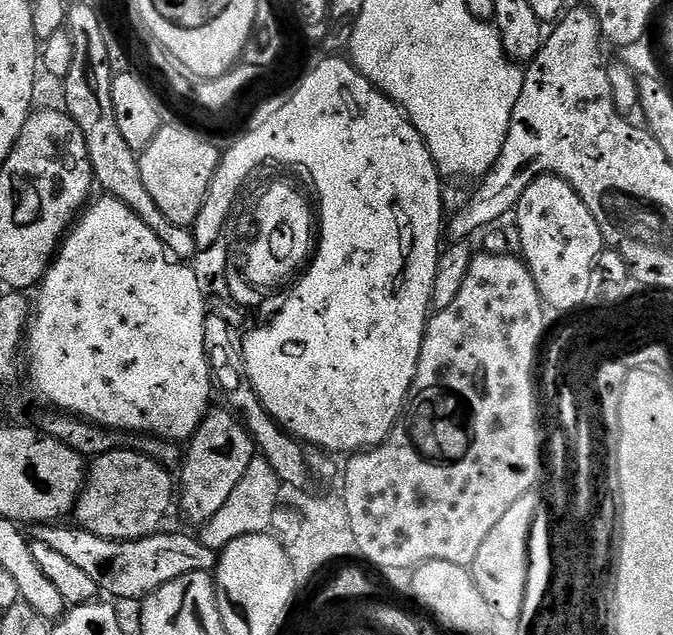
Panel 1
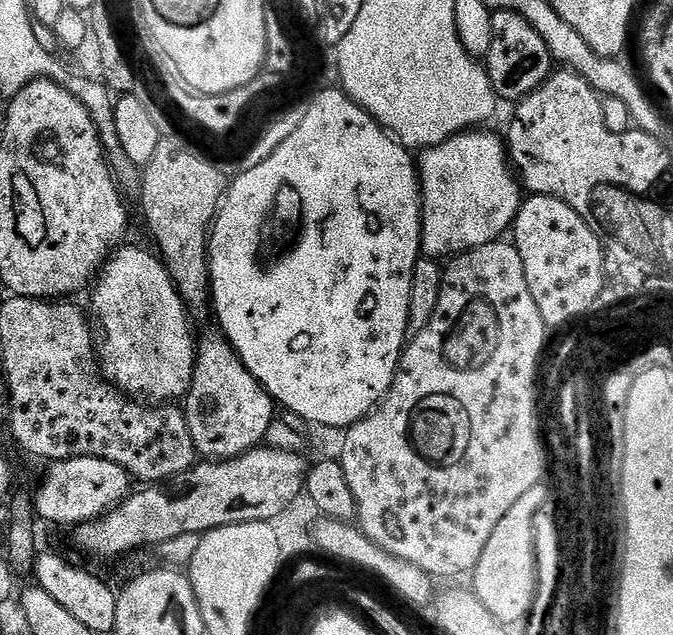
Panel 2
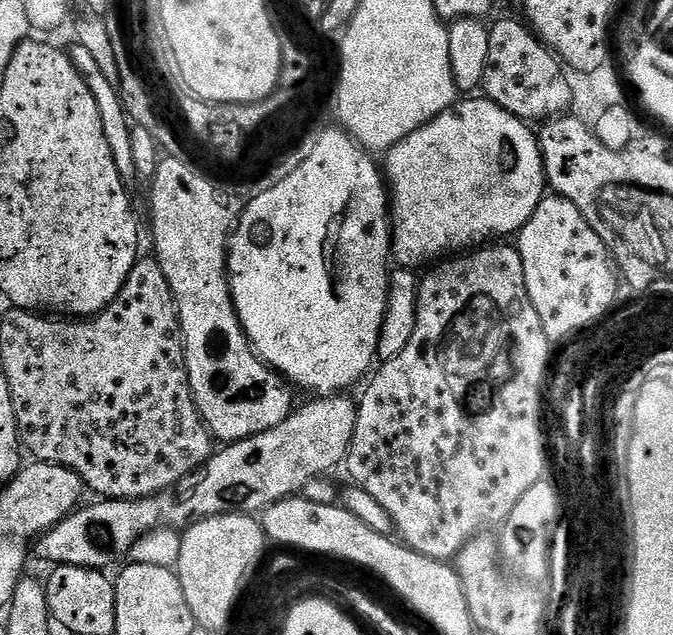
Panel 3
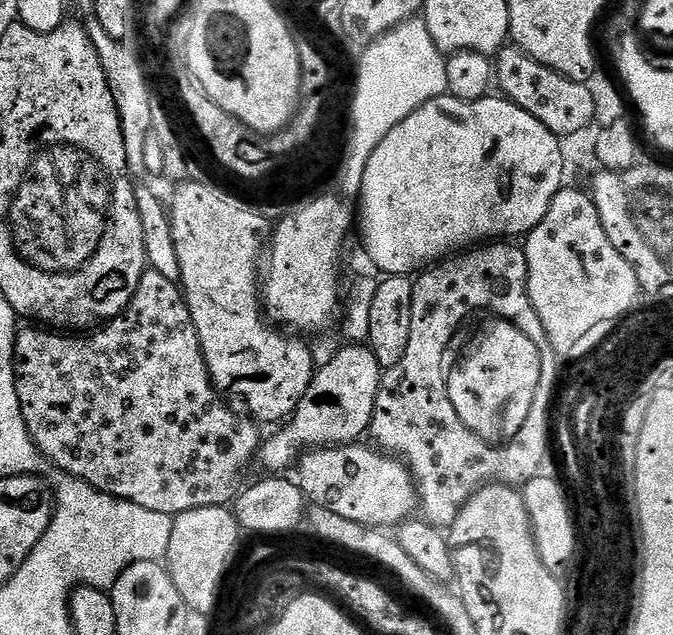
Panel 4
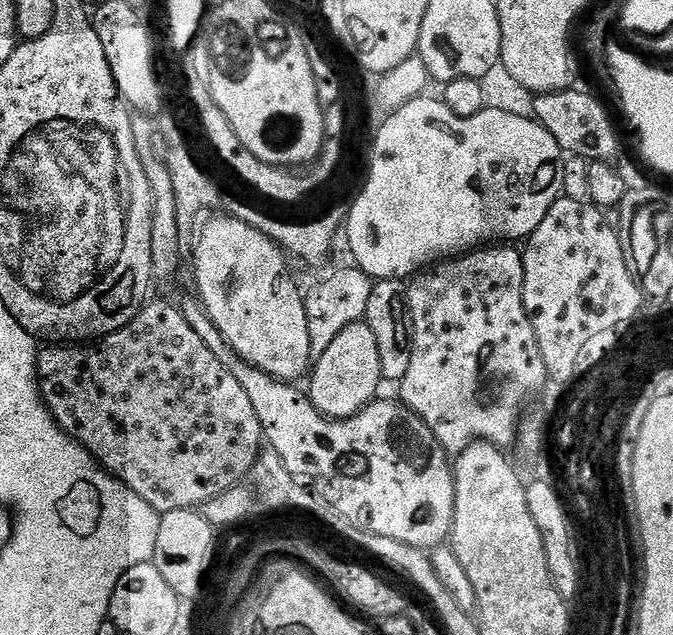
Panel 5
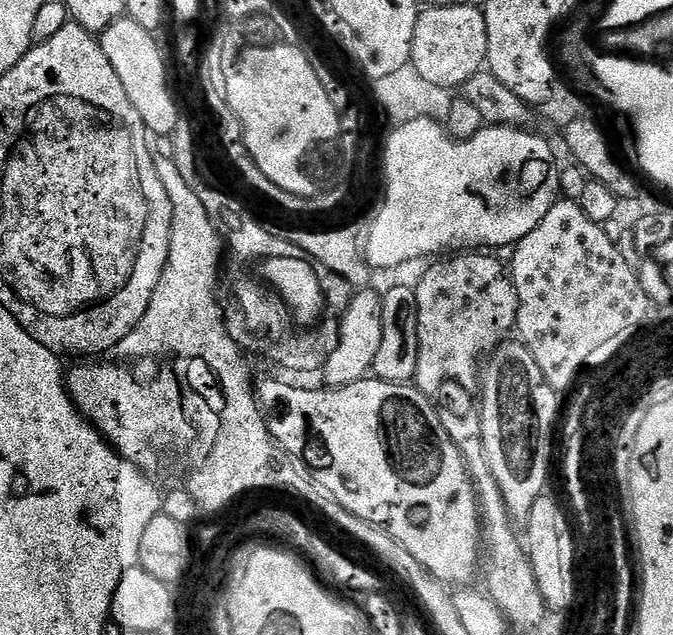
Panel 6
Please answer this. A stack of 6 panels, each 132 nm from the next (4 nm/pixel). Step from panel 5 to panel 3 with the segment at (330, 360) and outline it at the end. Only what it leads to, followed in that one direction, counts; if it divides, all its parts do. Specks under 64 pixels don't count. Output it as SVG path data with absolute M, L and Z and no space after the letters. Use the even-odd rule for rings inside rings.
M324 394L319 398L312 398L309 404L304 404L295 409L288 419L283 420L278 426L270 430L260 432L257 436L251 436L245 440L233 440L225 443L224 448L215 453L212 459L204 465L200 481L193 488L188 488L179 496L179 491L169 490L159 492L153 496L147 496L141 500L110 500L97 499L97 504L85 503L71 512L65 520L59 520L53 528L41 532L34 541L34 556L45 560L48 566L69 564L79 568L95 568L108 570L111 564L119 565L120 559L131 553L147 532L153 532L155 528L187 529L189 524L195 524L197 520L205 520L211 516L231 516L233 514L260 514L282 499L295 497L303 493L304 488L311 480L319 480L331 468L336 468L345 463L348 455L348 447L354 434L356 425L356 410L358 407L355 399L351 400L348 394Z

